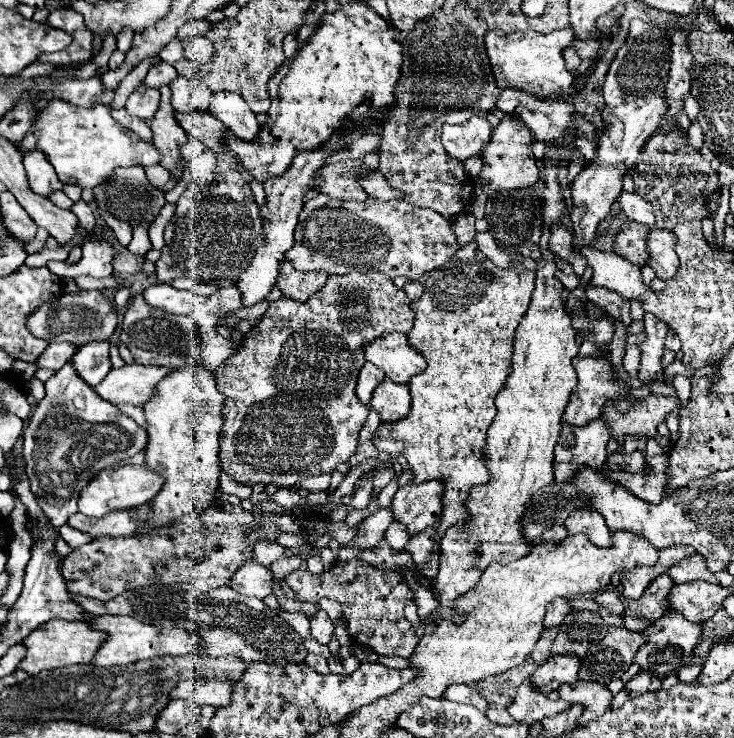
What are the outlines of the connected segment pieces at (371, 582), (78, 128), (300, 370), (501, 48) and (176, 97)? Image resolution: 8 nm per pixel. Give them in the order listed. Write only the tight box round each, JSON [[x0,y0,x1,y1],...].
[[286,559,418,659],[32,99,160,189],[216,269,414,487],[486,29,600,99],[170,77,212,113]]

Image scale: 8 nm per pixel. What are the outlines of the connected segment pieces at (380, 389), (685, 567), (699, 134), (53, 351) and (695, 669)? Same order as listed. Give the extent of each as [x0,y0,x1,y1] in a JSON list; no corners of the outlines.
[[370,377,410,423],[668,555,718,585],[687,120,704,150],[36,343,78,371],[678,665,702,683]]

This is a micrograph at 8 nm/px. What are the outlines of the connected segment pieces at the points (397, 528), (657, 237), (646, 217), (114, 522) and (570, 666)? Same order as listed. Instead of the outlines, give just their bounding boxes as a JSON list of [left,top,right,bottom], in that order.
[[384,522,411,550],[646,229,678,279],[618,193,654,227],[68,509,138,539],[530,655,580,695]]

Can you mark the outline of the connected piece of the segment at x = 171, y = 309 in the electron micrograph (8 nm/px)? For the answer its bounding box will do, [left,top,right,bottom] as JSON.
[144,285,242,333]

